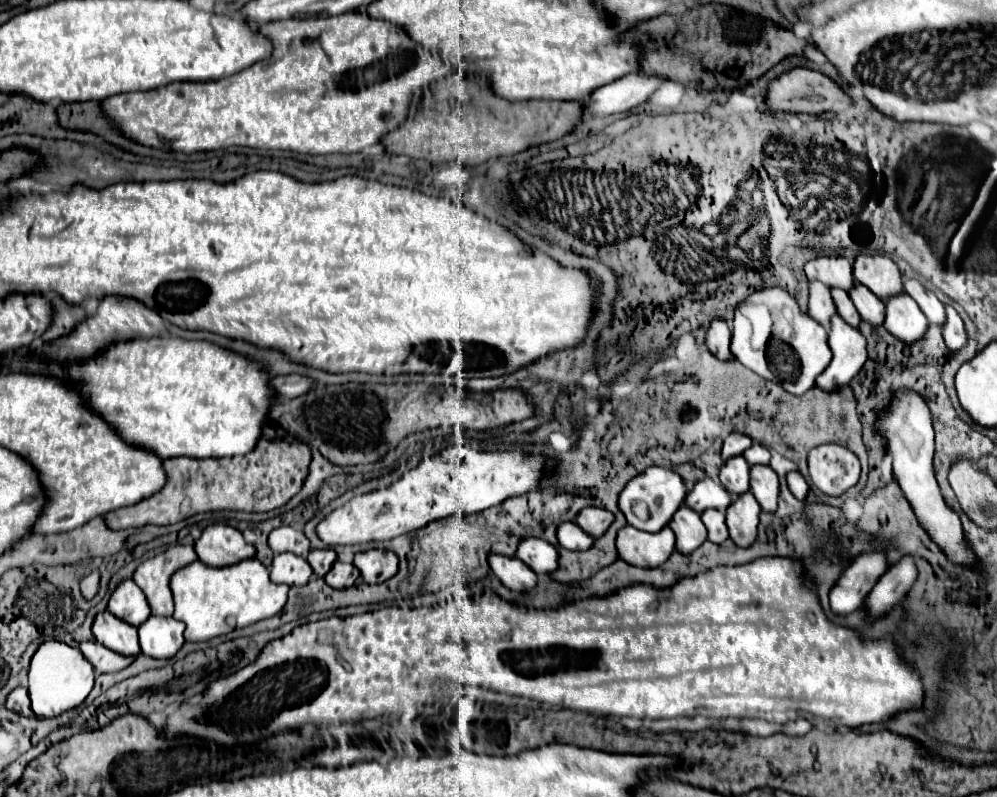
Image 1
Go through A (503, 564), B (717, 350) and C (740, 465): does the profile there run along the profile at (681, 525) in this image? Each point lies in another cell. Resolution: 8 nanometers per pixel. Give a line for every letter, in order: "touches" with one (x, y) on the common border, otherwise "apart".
A: apart
B: apart
C: apart

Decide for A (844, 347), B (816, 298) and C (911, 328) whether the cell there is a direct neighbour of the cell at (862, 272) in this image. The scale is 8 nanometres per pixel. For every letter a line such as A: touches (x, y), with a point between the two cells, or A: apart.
A: apart
B: apart
C: touches (894, 296)

